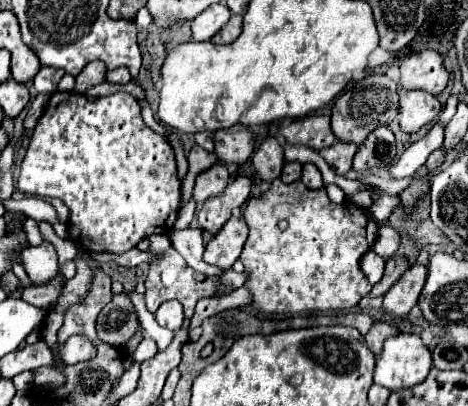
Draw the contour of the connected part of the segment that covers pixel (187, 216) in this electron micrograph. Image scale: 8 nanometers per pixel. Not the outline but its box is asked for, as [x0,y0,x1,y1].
[175,199,195,227]

